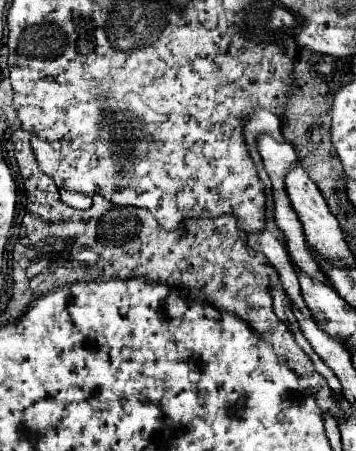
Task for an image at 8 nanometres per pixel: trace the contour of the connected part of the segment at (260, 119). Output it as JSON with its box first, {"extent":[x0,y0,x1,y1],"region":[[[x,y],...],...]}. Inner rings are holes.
{"extent":[245,109,283,185],"region":[[[257,109],[249,121],[245,123],[245,141],[247,141],[247,147],[249,147],[249,153],[253,157],[253,163],[257,167],[257,173],[259,173],[259,179],[267,185],[271,183],[269,177],[267,177],[267,171],[263,169],[263,161],[259,159],[259,151],[255,147],[255,135],[261,135],[263,131],[267,131],[267,135],[275,135],[275,139],[283,139],[281,135],[281,119],[275,117],[273,113],[265,111],[265,109]]]}

